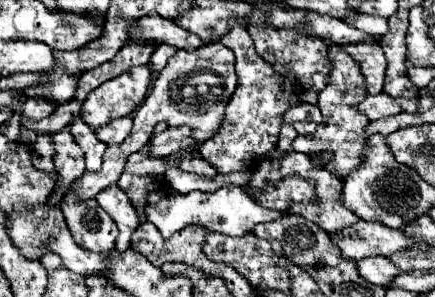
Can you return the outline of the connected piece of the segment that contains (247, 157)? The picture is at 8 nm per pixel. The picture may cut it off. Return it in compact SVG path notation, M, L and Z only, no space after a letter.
M233 24L233 28L229 28L229 36L225 36L225 40L221 42L229 46L237 56L239 80L225 108L225 118L217 134L201 142L199 152L207 162L211 162L217 168L217 172L229 174L249 170L253 166L253 160L259 160L275 148L283 124L281 118L289 108L299 104L299 98L295 94L293 84L289 84L285 76L277 74L265 60L261 60L261 56L257 56L253 48L253 38L249 36L249 32L245 32L245 28L241 28L241 24Z

